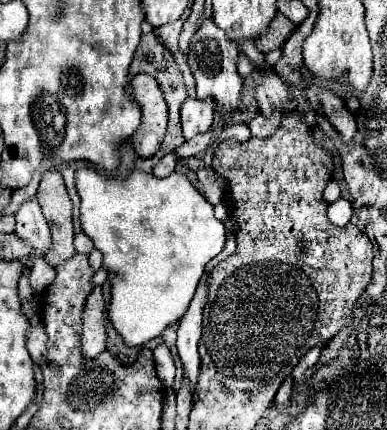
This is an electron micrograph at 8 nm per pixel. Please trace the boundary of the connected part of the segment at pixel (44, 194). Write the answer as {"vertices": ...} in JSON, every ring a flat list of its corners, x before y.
{"vertices":[[48,171,42,177,36,199,52,231,52,249,44,259,52,267,62,265,64,261,74,257,76,249,72,245,72,201,58,171]]}

